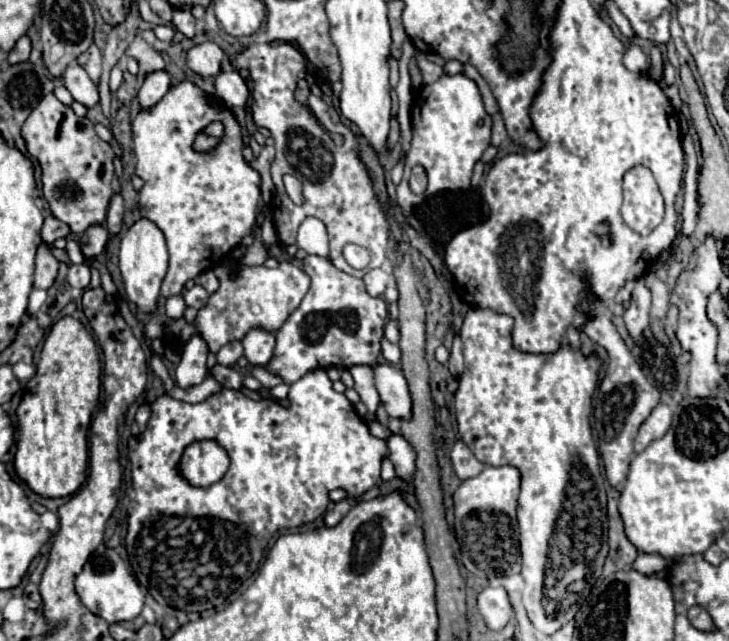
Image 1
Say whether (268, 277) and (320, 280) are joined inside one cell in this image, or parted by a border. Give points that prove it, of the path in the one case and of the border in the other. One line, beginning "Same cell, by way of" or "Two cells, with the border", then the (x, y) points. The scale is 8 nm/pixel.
Two cells, with the border (274, 333), (283, 326), (287, 318), (299, 307), (301, 300), (309, 291), (309, 275), (300, 265)

